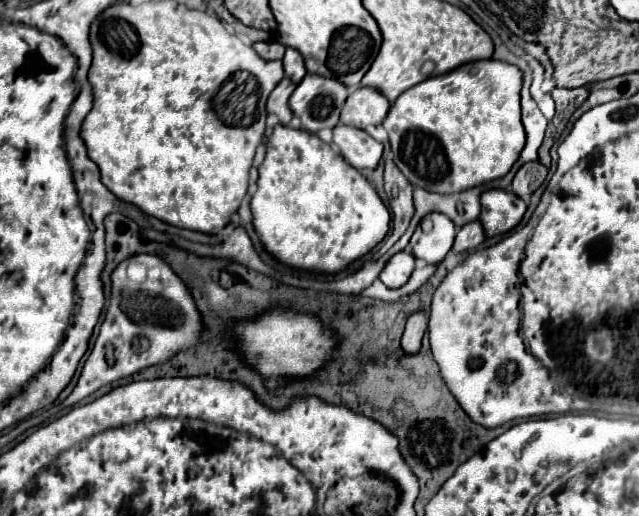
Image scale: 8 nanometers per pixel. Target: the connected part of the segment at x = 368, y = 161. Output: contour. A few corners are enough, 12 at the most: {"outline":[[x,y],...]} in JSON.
{"outline":[[337,124],[333,144],[355,168],[373,170],[383,144]]}

